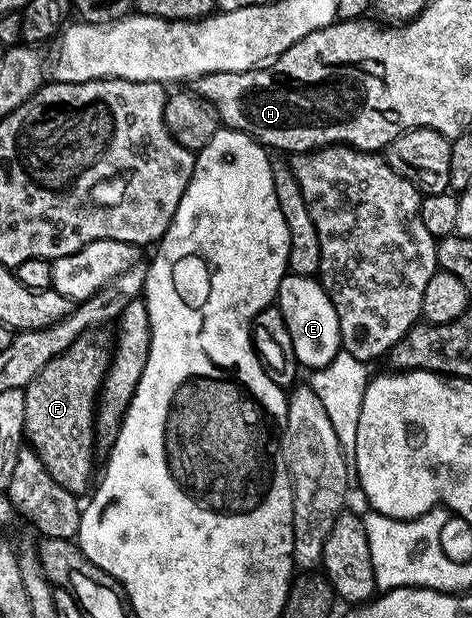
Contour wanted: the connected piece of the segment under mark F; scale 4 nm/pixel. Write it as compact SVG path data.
M105 329L83 332L59 357L47 361L41 372L23 388L27 401L25 437L28 446L33 448L39 461L47 465L47 473L51 473L63 489L78 497L90 490L95 479L95 406L115 342L114 336L107 332Z

